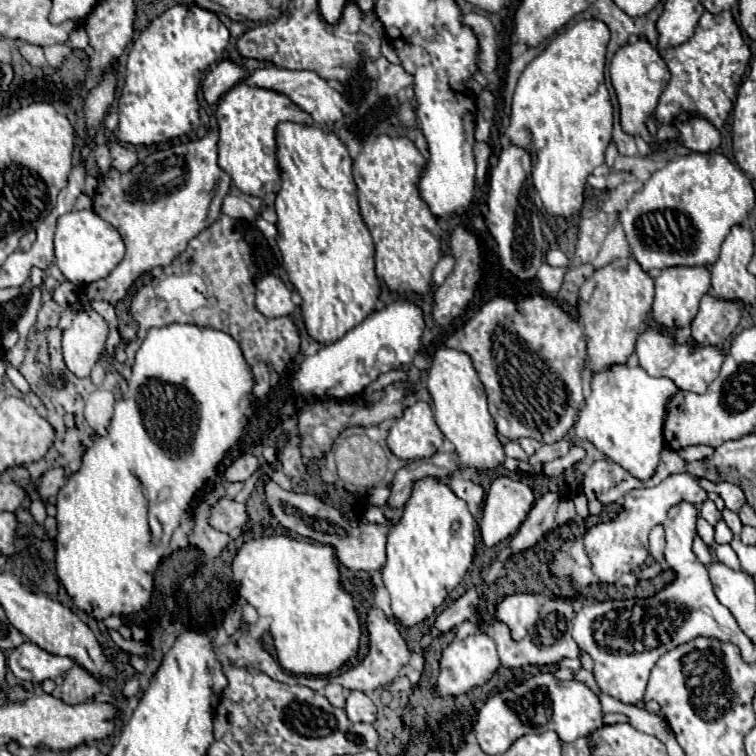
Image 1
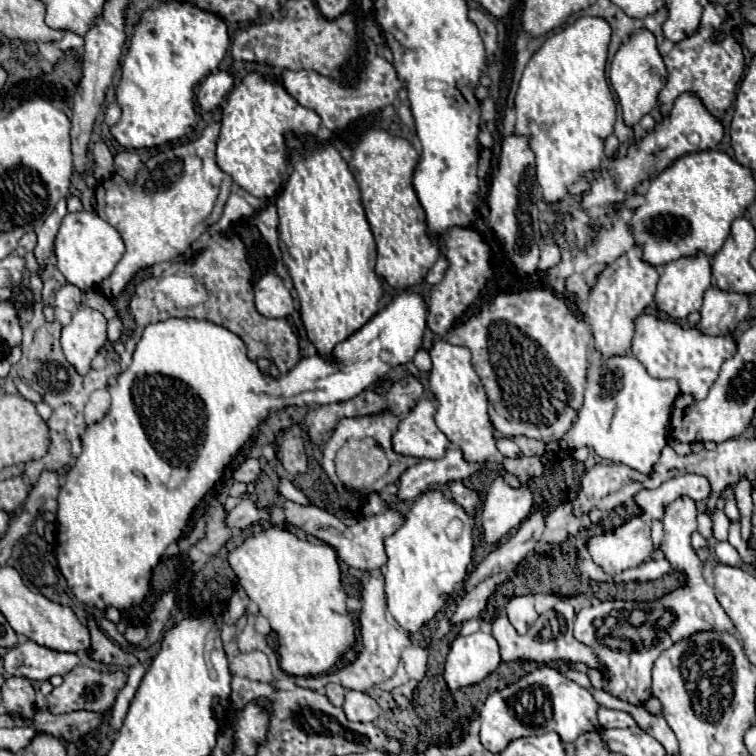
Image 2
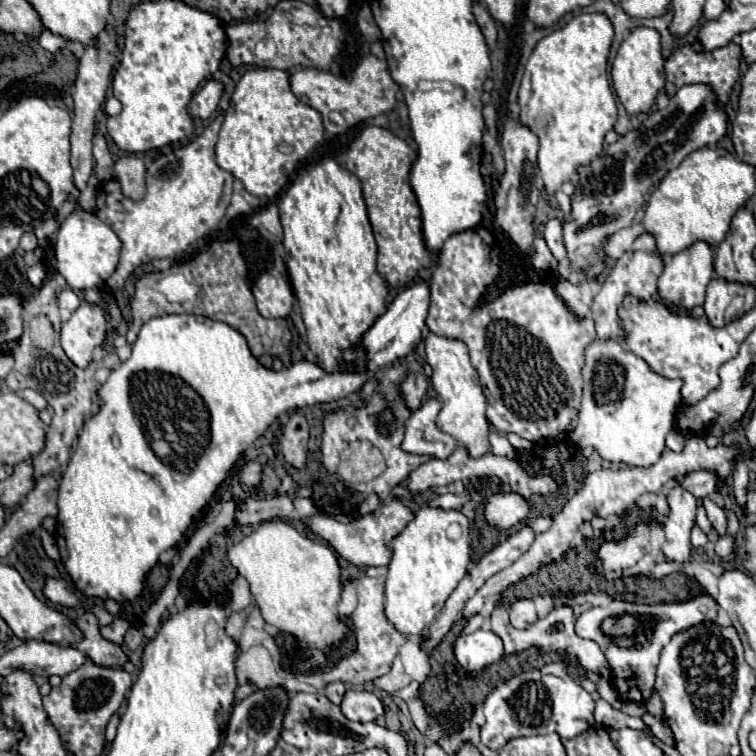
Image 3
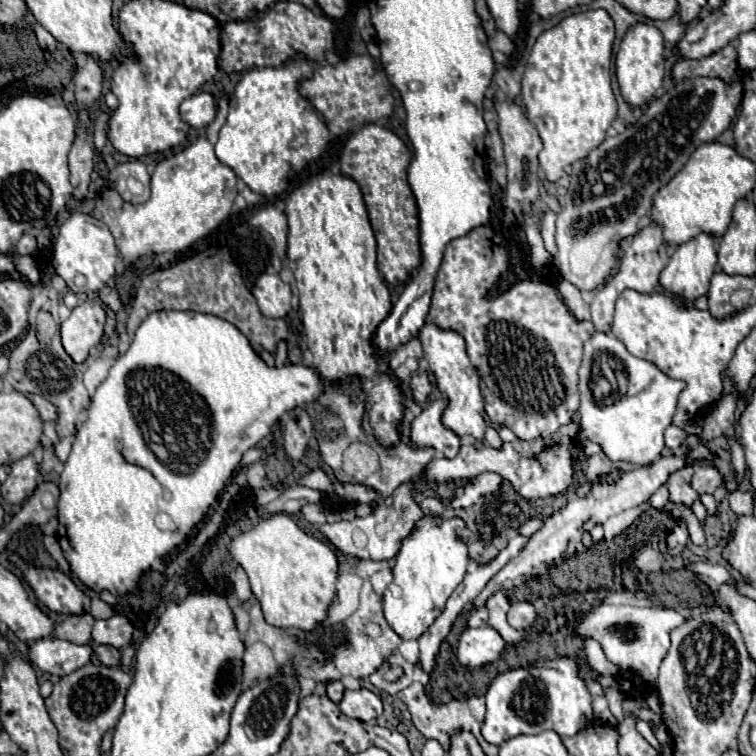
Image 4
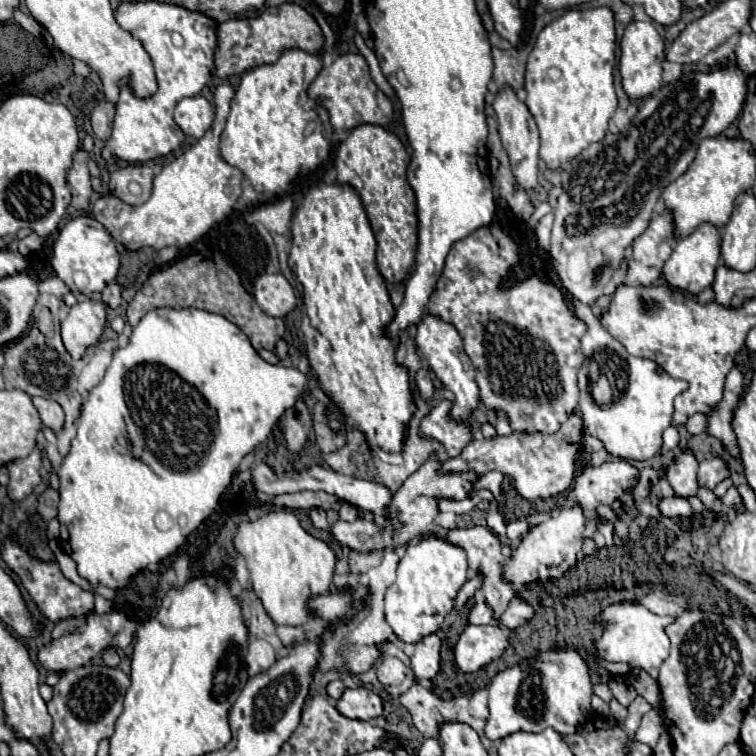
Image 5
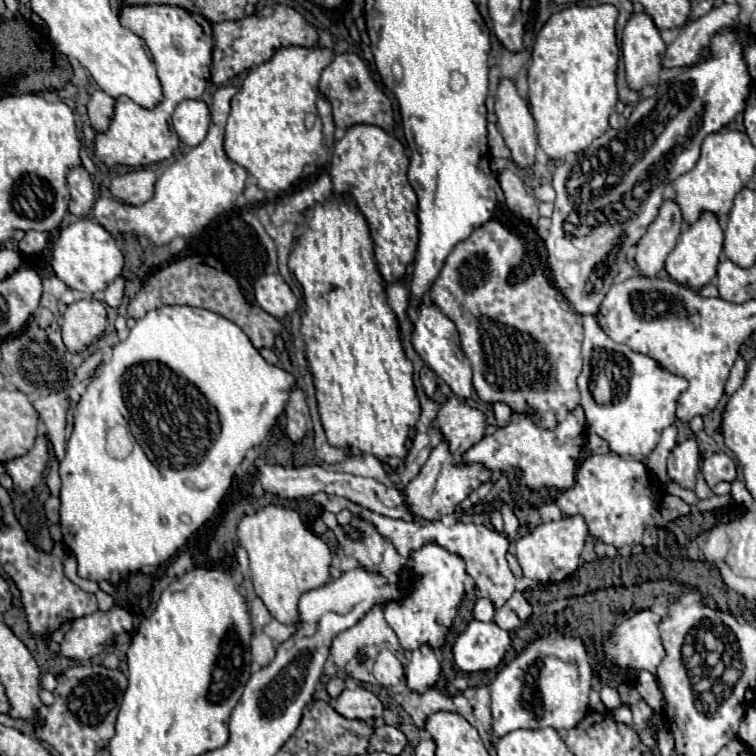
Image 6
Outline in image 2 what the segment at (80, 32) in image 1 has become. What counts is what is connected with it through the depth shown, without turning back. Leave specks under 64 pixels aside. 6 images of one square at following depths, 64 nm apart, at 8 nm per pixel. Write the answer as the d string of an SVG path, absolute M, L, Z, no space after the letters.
M66 32L66 36L58 42L52 42L52 46L56 48L82 48L84 46L84 38L74 34L74 32Z

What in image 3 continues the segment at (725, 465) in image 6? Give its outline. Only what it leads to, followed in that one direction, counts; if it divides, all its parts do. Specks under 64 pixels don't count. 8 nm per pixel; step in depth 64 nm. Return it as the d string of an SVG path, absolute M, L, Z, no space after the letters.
M690 472L684 478L680 478L680 486L696 498L706 498L714 492L716 478L710 472Z

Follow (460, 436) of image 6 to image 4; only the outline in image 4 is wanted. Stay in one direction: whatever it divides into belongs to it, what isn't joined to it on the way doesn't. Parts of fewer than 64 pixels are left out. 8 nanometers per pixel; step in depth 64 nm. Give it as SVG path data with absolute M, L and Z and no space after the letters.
M446 400L430 402L420 416L416 416L410 424L410 446L412 448L434 448L442 452L446 458L456 456L460 448L460 438L444 428L440 416L446 408Z

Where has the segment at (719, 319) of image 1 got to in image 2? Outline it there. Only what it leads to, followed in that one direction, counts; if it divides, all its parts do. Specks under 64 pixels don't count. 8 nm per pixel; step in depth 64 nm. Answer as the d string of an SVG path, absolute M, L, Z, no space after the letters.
M708 288L696 328L706 336L724 336L734 332L748 314L748 296Z

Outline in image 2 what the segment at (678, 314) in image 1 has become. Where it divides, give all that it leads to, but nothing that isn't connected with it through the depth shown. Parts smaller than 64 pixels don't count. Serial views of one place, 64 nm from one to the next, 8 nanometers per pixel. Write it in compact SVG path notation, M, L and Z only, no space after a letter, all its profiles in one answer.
M702 252L696 258L680 258L674 260L660 270L660 280L658 280L658 290L654 296L656 308L670 316L672 320L686 320L690 312L700 310L702 306L702 296L704 292L712 286L712 270L710 270L710 258L704 256Z

